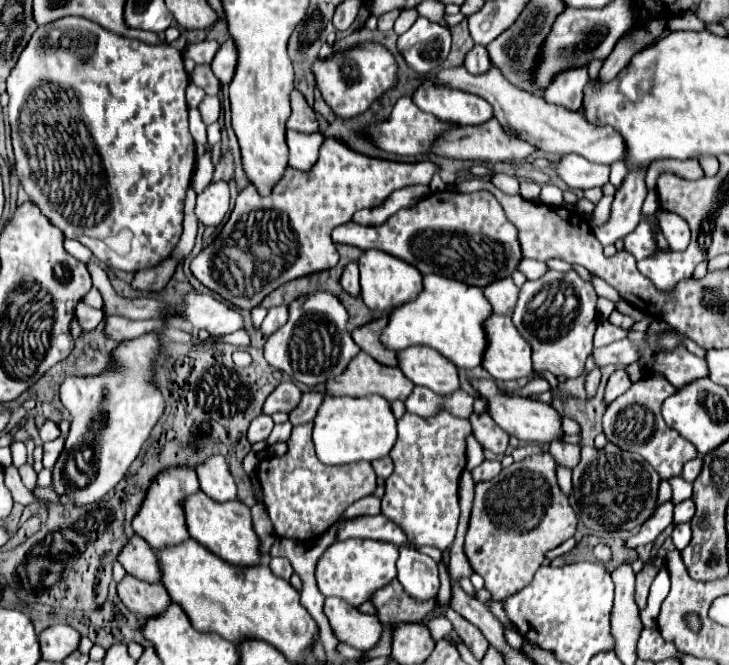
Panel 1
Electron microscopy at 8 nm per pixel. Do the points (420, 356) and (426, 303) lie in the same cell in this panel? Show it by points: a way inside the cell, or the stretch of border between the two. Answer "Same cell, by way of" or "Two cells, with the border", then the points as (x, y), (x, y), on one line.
Two cells, with the border (397, 352), (414, 345), (432, 347), (433, 350), (439, 351), (439, 354), (448, 358), (449, 362), (455, 363), (458, 369)

